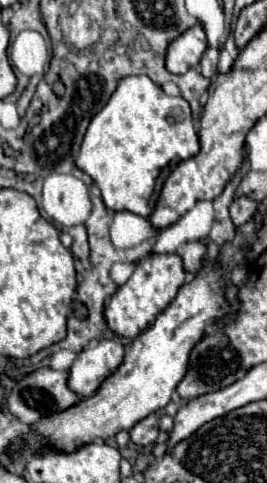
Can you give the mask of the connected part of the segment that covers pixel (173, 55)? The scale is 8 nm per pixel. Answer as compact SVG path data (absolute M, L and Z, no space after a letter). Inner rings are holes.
M194 25L180 33L166 47L166 69L170 73L186 73L190 67L198 67L200 55L206 51L208 41L202 25Z

